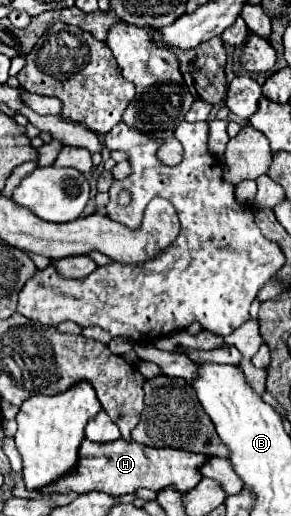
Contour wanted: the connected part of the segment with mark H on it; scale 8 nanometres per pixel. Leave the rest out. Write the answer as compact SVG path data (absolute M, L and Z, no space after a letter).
M88 439L82 441L78 453L78 469L70 473L70 477L62 477L62 481L54 481L54 485L46 485L46 489L38 489L42 493L90 493L104 491L110 495L134 493L140 487L160 491L168 485L174 485L178 491L186 493L198 485L202 479L198 467L206 461L206 455L190 453L182 449L156 449L148 445L140 445L134 441L112 441L112 443L92 443Z

